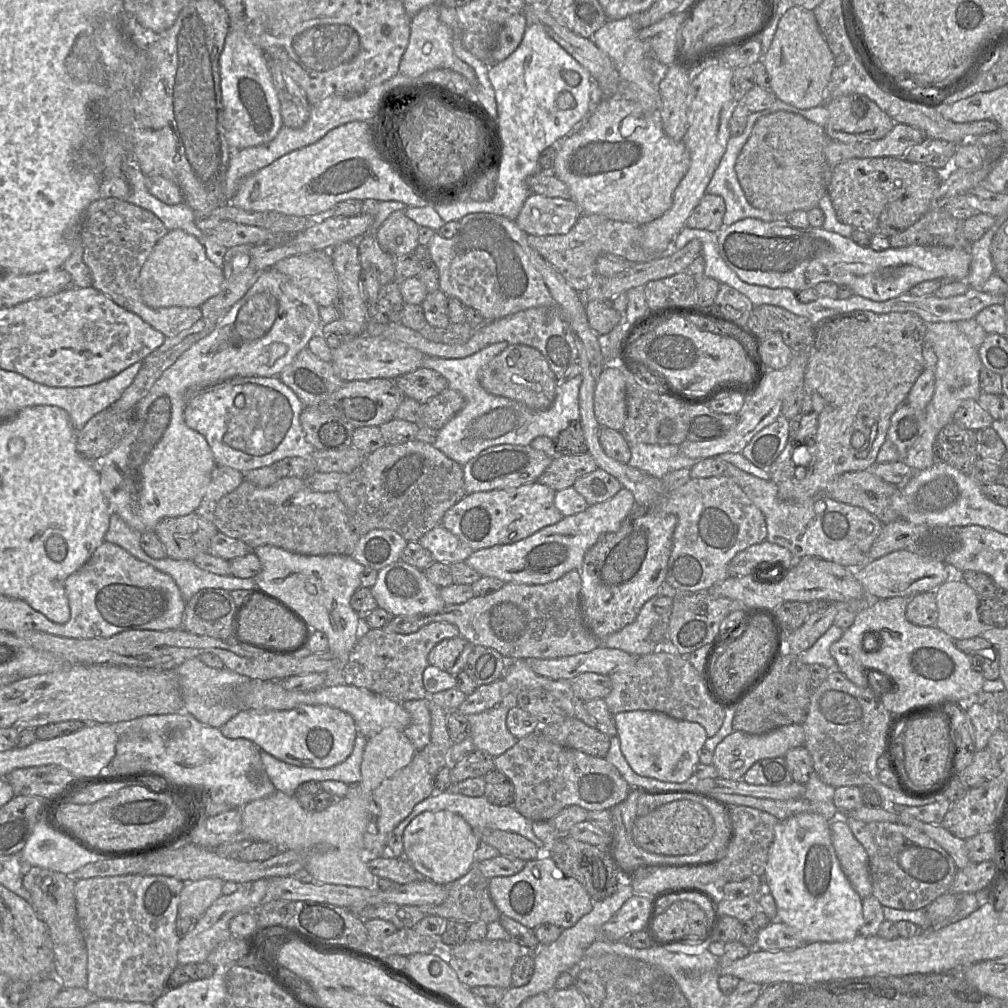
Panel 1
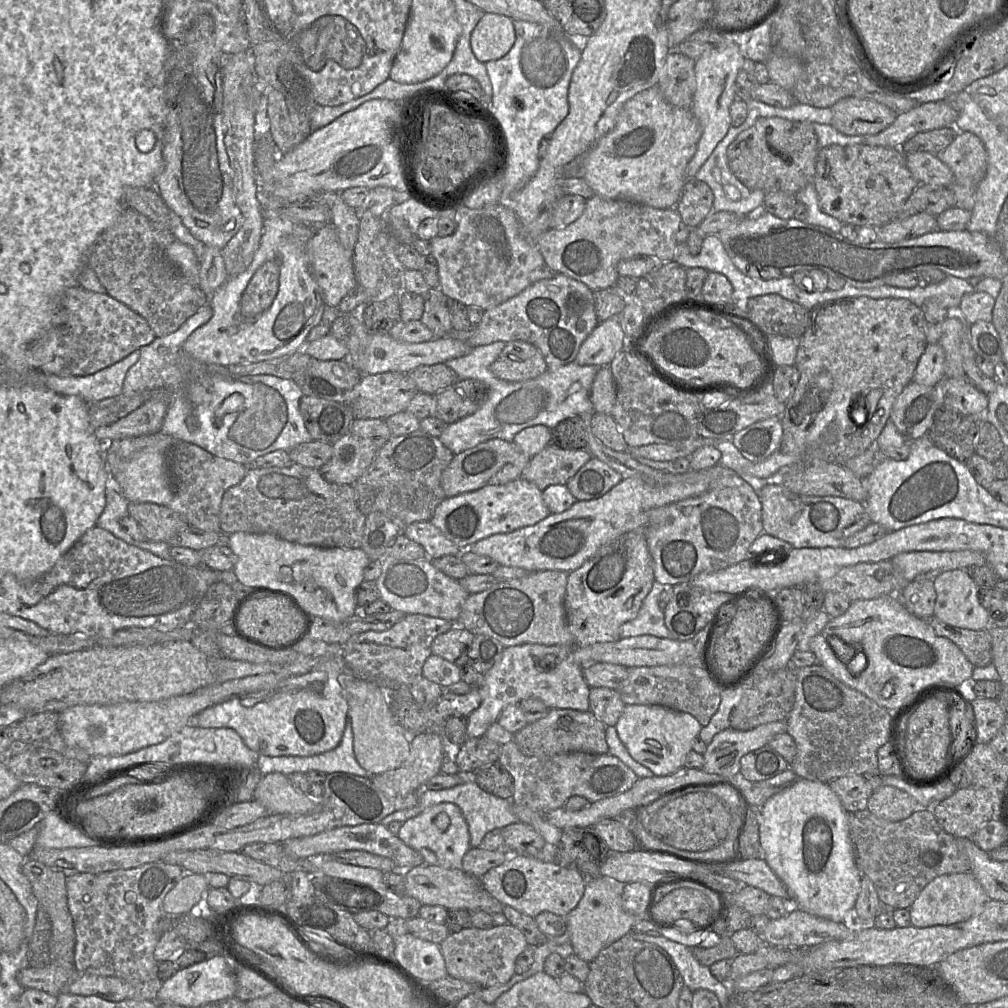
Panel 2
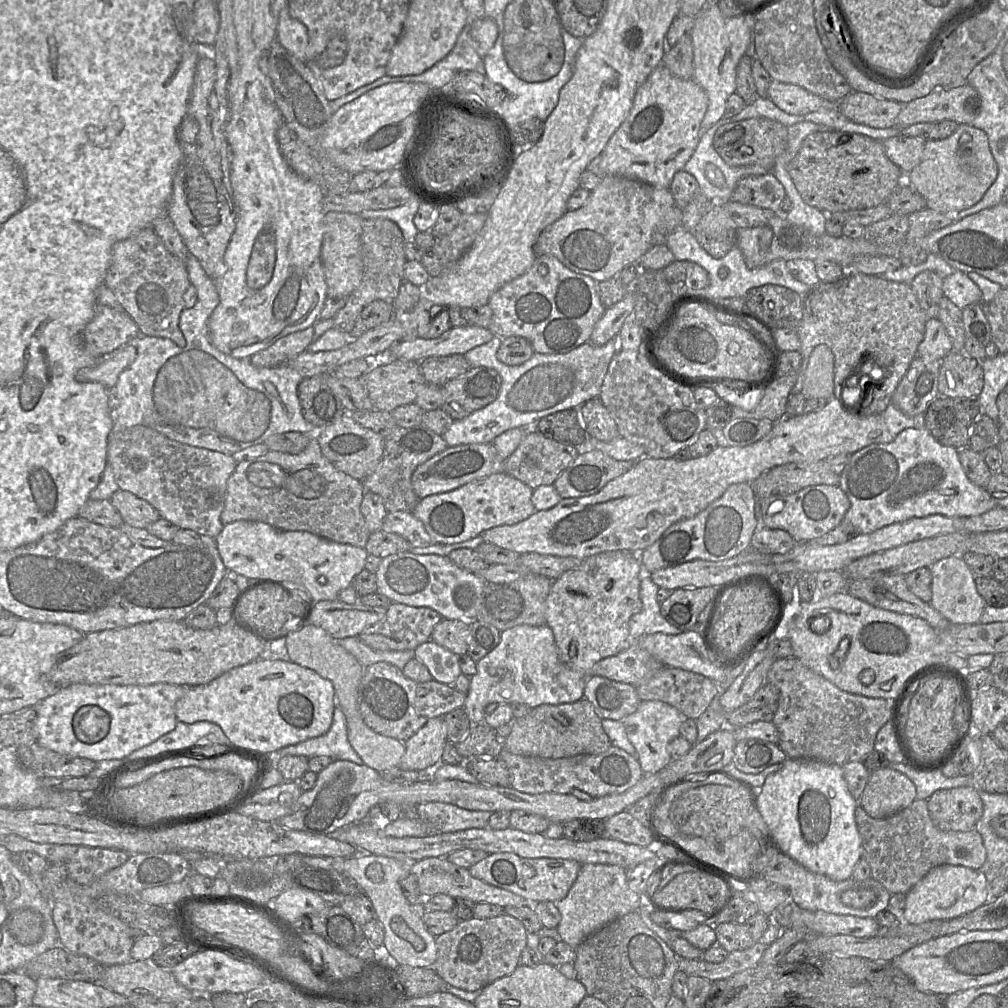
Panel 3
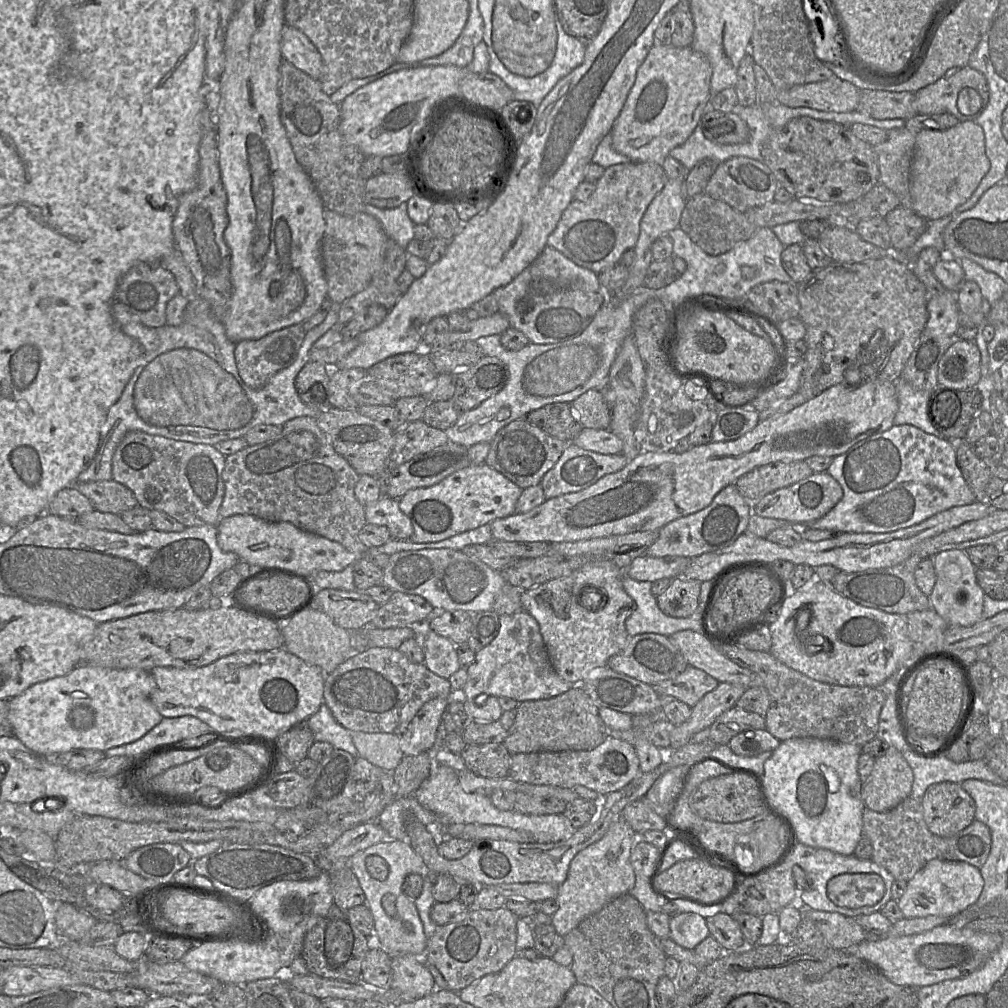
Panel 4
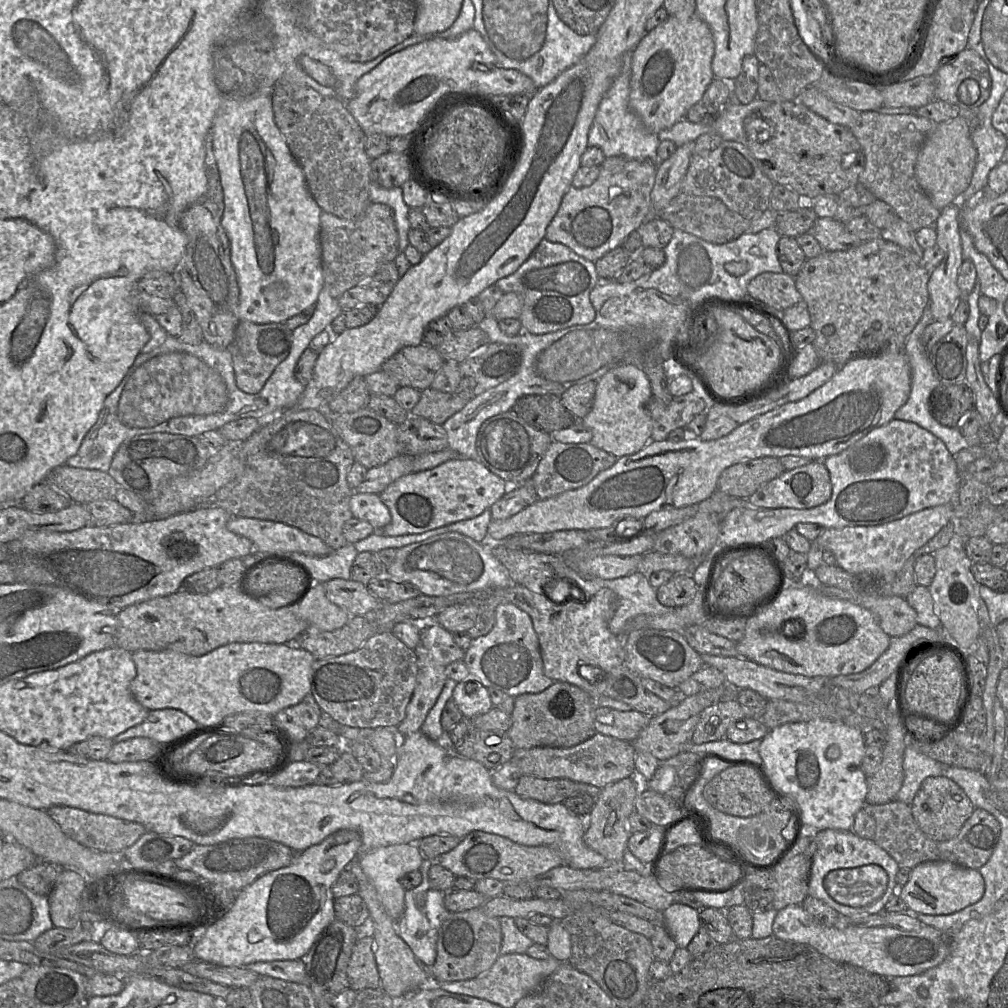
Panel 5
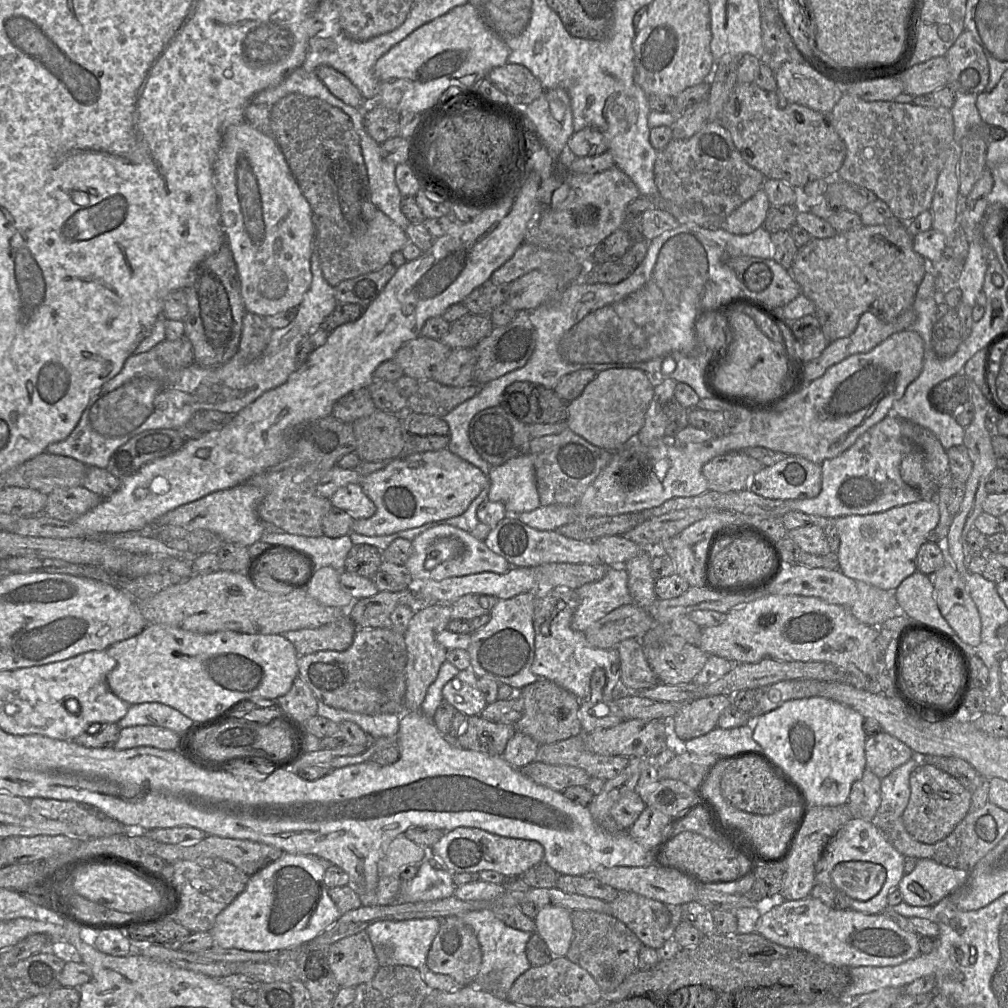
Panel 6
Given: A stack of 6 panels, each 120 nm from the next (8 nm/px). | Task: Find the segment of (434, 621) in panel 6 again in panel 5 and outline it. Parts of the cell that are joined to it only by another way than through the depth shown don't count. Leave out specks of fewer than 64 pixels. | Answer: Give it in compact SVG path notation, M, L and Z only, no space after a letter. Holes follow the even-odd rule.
M422 642L415 648L418 674L403 721L395 728L396 754L404 738L421 731L427 714L436 703L447 680L445 667L436 662Z

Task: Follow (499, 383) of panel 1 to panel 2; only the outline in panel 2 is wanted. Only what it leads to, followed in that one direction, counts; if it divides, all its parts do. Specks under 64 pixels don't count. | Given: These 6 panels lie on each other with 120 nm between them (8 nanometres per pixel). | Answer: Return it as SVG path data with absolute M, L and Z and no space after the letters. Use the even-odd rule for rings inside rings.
M521 340L507 342L495 361L490 365L492 374L508 382L534 379L548 369L540 350Z

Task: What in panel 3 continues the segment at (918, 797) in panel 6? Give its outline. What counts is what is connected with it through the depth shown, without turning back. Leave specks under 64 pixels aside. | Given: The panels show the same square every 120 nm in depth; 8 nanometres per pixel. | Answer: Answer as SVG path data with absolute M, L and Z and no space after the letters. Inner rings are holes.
M961 786L935 791L927 799L929 815L943 831L969 831L983 813L983 803L974 787Z

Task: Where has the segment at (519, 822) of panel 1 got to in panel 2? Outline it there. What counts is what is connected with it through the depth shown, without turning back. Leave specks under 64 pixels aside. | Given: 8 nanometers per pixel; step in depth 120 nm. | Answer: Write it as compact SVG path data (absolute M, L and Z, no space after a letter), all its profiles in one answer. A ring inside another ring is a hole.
M469 781L442 790L428 790L423 788L423 793L421 793L419 802L416 806L392 812L383 818L380 823L387 827L390 822L397 821L402 825L405 821L417 816L426 808L444 802L453 803L460 808L468 824L471 847L479 847L485 835L490 831L502 829L510 824L519 822L519 818L513 812L511 800L502 799L490 794L481 789L476 782Z

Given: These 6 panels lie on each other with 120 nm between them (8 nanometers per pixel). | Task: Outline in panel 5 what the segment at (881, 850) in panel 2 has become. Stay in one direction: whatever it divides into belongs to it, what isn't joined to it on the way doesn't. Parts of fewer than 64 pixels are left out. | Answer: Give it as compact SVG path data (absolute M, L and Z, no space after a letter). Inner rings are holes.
M893 800L879 805L865 803L863 808L875 820L874 841L897 862L899 868L912 870L923 862L947 861L978 870L989 860L1000 838L999 822L981 808L975 808L959 833L947 841L929 838L916 823L911 805L901 801Z

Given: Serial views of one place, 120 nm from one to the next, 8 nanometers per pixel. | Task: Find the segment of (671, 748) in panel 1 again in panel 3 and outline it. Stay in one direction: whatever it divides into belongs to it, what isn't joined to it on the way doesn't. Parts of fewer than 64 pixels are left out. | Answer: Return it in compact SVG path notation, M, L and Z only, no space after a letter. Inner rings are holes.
M642 701L635 712L622 720L644 774L654 774L671 762L668 745L681 735L680 726L687 718L684 713L662 701Z

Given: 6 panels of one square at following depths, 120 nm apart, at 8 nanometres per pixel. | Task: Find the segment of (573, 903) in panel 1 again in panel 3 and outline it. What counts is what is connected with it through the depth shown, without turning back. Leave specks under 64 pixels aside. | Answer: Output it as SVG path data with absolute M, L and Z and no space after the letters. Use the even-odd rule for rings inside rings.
M492 853L471 866L468 871L476 879L508 890L522 897L528 904L564 899L573 886L581 865L574 860L552 858L524 858L514 853Z

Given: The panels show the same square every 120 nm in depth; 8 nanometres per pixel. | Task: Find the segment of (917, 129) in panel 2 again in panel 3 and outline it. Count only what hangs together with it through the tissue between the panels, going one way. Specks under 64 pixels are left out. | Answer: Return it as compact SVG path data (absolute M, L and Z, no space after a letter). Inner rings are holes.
M968 83L952 89L936 87L928 95L902 105L895 126L903 129L917 123L943 120L970 125L980 110L980 95Z

